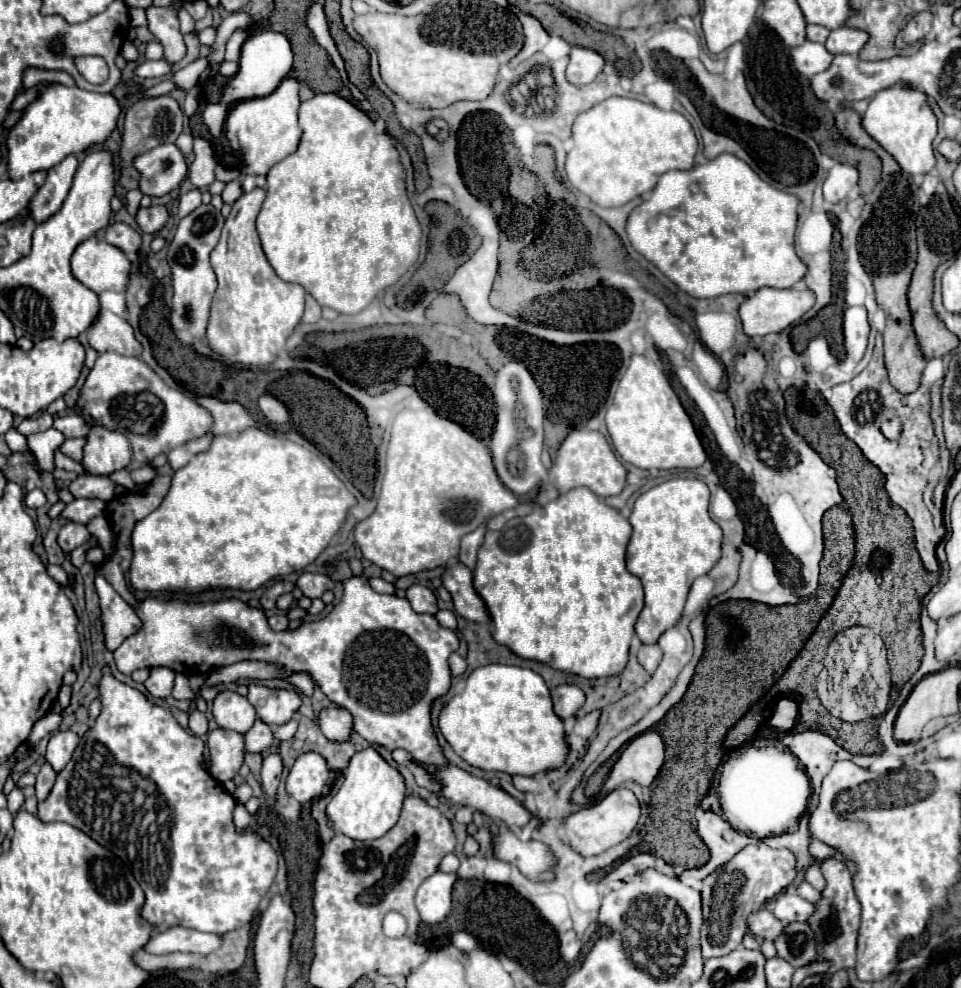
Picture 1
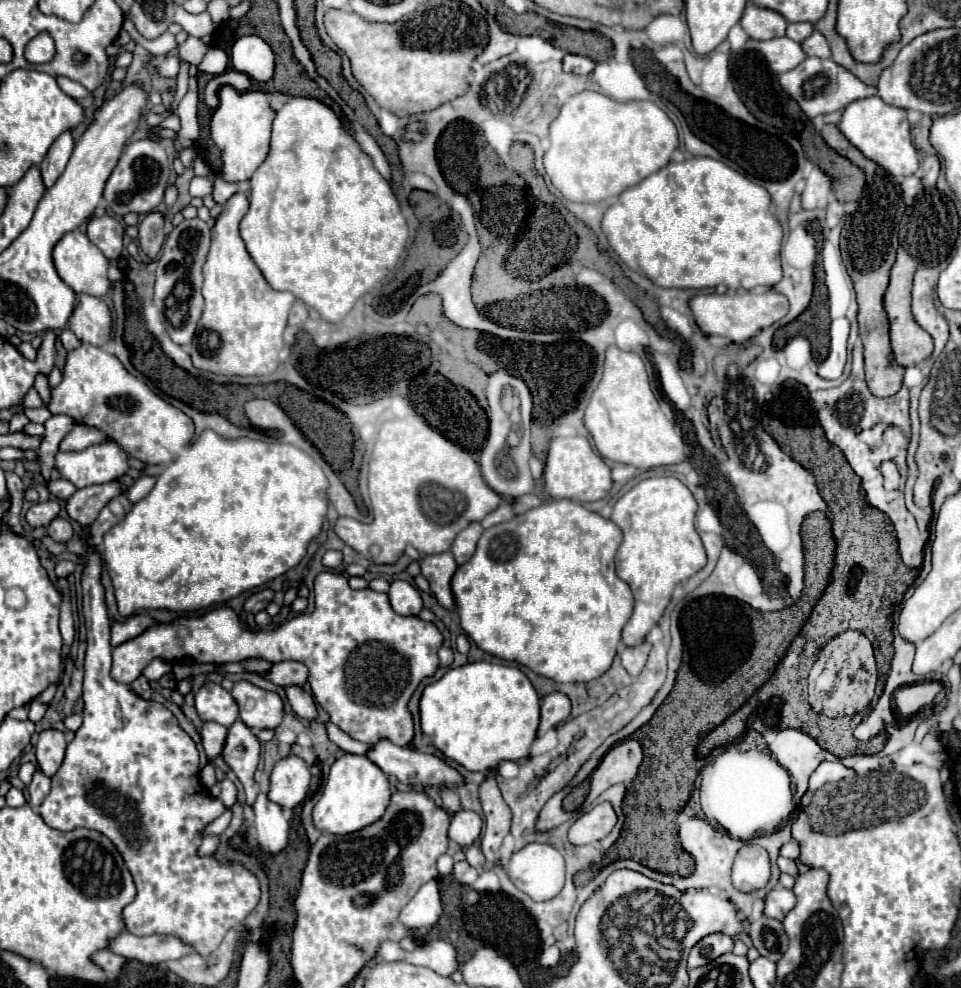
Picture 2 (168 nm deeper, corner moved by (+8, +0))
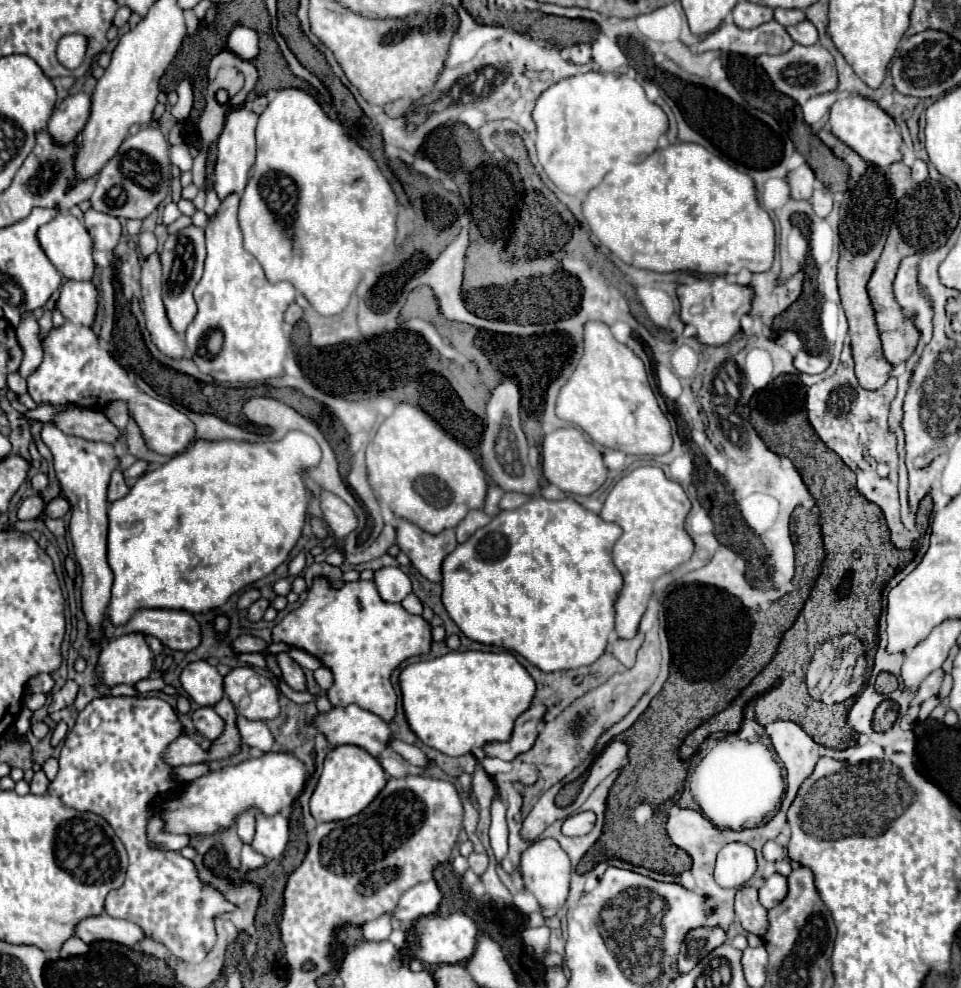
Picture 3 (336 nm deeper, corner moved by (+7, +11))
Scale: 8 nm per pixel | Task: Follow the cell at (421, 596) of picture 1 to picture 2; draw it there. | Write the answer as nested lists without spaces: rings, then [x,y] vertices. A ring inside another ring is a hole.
[[[393,580],[387,596],[389,596],[391,608],[401,616],[417,616],[419,610],[423,608],[419,590],[405,580]]]

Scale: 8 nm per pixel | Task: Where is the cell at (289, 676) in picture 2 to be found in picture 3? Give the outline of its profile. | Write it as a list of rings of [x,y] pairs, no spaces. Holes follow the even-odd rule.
[[[290,649],[288,655],[290,655],[302,669],[310,669],[310,671],[314,671],[314,669],[320,667],[320,661],[318,661],[314,655],[310,655],[310,653],[302,651],[302,649]]]

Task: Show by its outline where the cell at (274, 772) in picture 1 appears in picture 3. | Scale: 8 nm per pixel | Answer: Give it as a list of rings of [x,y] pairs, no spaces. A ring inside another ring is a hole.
[[[256,813],[256,835],[252,847],[266,859],[276,859],[284,853],[288,843],[288,819],[282,813],[264,817]]]

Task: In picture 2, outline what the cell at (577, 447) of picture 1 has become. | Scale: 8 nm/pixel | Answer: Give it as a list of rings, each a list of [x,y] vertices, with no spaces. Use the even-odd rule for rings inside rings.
[[[573,436],[573,438],[553,438],[549,452],[547,452],[547,462],[545,462],[545,472],[543,472],[543,482],[545,490],[551,498],[569,498],[575,502],[595,502],[601,500],[609,494],[611,490],[611,470],[603,462],[599,454],[591,450],[591,444],[583,436]]]

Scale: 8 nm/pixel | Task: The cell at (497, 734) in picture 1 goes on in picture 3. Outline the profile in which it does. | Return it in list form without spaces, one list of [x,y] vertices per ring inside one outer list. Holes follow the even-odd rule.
[[[454,651],[430,661],[412,663],[400,673],[400,685],[406,719],[412,731],[428,747],[434,747],[452,757],[462,757],[472,753],[474,749],[484,749],[488,741],[508,741],[508,737],[512,737],[512,725],[516,717],[520,717],[524,709],[528,709],[536,693],[534,679],[508,651]]]

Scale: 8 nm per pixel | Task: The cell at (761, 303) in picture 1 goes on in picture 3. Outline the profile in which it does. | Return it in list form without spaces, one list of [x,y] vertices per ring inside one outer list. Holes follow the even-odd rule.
[[[722,277],[716,279],[700,279],[698,283],[686,283],[678,287],[678,299],[680,299],[680,319],[684,323],[690,323],[698,329],[698,341],[706,343],[706,345],[724,345],[728,343],[738,331],[740,331],[740,319],[744,315],[750,313],[752,309],[752,287],[750,285],[736,285],[736,283],[728,283]]]

